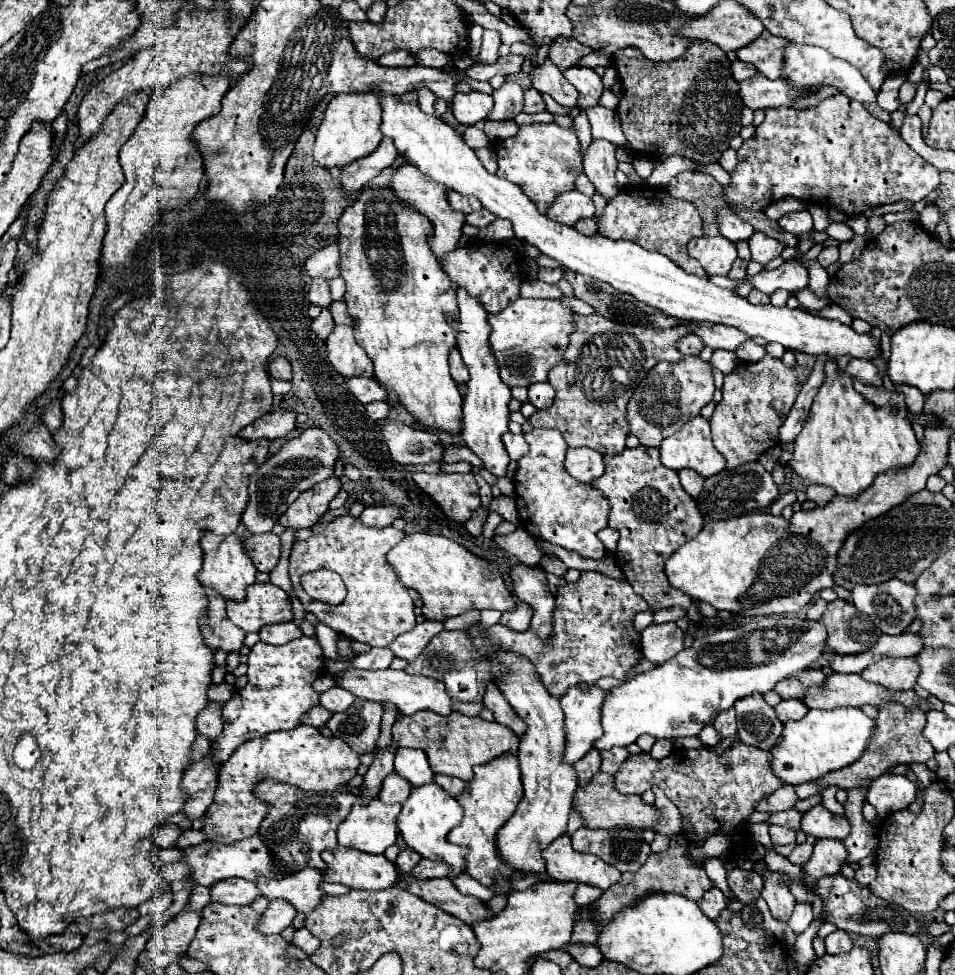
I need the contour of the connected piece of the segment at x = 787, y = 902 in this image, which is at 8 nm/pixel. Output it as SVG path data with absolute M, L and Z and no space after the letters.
M766 872L764 874L764 888L762 888L762 898L766 900L772 916L780 922L788 922L790 914L794 910L794 896L788 890L782 872Z

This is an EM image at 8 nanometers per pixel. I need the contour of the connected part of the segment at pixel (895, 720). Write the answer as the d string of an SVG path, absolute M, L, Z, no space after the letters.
M896 702L884 704L878 712L872 738L868 740L866 752L860 756L860 760L856 760L854 764L850 764L846 768L840 768L838 772L822 776L818 782L822 784L822 788L826 788L830 784L838 784L844 790L848 790L848 788L868 786L874 778L882 776L890 766L908 764L908 762L926 763L934 757L935 750L922 735L925 725L926 714L920 708L906 708Z

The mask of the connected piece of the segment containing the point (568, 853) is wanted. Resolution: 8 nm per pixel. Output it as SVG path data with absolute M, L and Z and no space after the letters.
M566 834L556 838L542 856L546 860L548 876L556 882L582 882L606 890L620 880L620 872L614 866L604 864L598 856L578 854Z

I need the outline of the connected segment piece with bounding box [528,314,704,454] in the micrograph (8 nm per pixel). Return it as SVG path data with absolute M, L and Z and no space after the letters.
M600 314L574 316L576 332L570 336L570 346L564 358L548 374L550 386L556 390L554 404L550 410L538 410L530 416L534 428L556 428L562 432L570 448L588 446L600 454L614 454L626 448L628 418L626 404L632 390L646 372L658 362L678 362L682 354L676 350L676 340L690 334L696 326L704 324L682 324L678 328L654 330L626 324L614 324Z

